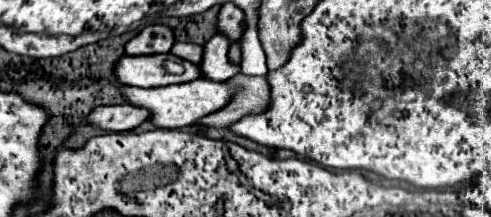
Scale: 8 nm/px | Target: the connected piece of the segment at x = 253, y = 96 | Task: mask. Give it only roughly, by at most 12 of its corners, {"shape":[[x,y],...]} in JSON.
{"shape":[[237,74],[239,86],[223,110],[199,124],[227,128],[269,104],[265,76]]}

